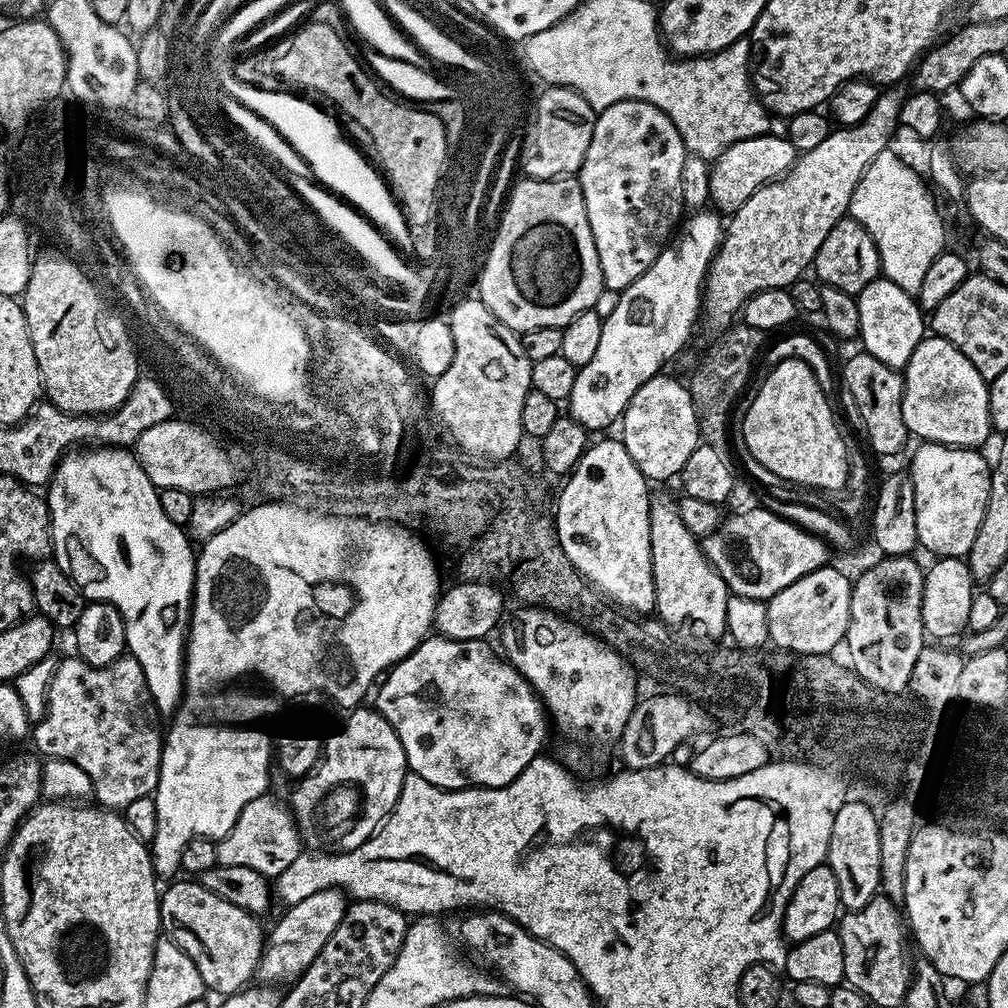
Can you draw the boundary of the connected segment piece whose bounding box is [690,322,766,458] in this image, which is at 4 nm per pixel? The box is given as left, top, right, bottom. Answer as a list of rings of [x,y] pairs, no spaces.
[[[736,322],[723,329],[717,336],[720,337],[709,346],[708,353],[701,358],[700,365],[692,372],[690,391],[702,443],[712,447],[720,457],[729,458],[728,419],[732,416],[732,407],[735,406],[740,391],[748,384],[752,363],[755,360],[757,363],[758,353],[765,347],[766,334],[762,330],[754,330],[754,326]]]

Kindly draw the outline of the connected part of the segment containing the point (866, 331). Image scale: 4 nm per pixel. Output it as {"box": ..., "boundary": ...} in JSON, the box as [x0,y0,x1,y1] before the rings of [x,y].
{"box":[856,278,926,370],"boundary":[[[878,278],[860,292],[856,297],[856,305],[860,319],[858,340],[859,343],[864,343],[861,344],[863,351],[878,358],[878,362],[886,366],[897,370],[904,369],[910,362],[910,354],[914,354],[914,350],[926,335],[926,316],[913,293],[902,290],[902,286],[887,278]]]}

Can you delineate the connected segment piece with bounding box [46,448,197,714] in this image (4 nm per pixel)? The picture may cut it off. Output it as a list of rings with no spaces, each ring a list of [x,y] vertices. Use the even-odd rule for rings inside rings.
[[[89,448],[69,451],[56,467],[56,472],[47,485],[46,499],[48,513],[52,515],[52,550],[56,565],[79,586],[80,593],[89,601],[101,600],[113,604],[120,611],[126,626],[127,651],[139,662],[142,672],[146,674],[146,684],[152,700],[156,703],[157,713],[175,713],[180,707],[180,697],[184,694],[184,649],[188,635],[188,621],[192,615],[192,588],[196,585],[197,553],[194,548],[192,552],[194,544],[187,531],[181,525],[170,522],[170,518],[166,518],[166,513],[162,511],[158,489],[150,482],[146,470],[142,470],[142,466],[136,460],[135,451],[126,448]]]

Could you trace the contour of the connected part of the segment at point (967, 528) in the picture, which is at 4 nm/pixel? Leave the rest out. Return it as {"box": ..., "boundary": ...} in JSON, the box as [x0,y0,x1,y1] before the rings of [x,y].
{"box":[912,444,992,557],"boundary":[[[949,444],[919,445],[920,449],[912,456],[912,485],[914,486],[914,510],[918,526],[918,544],[921,549],[933,552],[933,557],[967,557],[970,546],[974,546],[974,537],[978,526],[982,526],[982,514],[986,514],[986,498],[990,494],[992,470],[990,460],[983,456],[983,451],[975,448],[955,448]]]}

